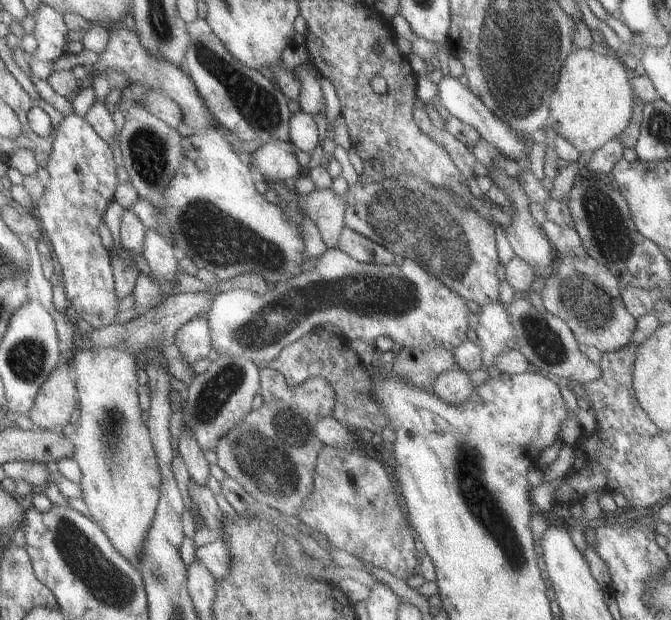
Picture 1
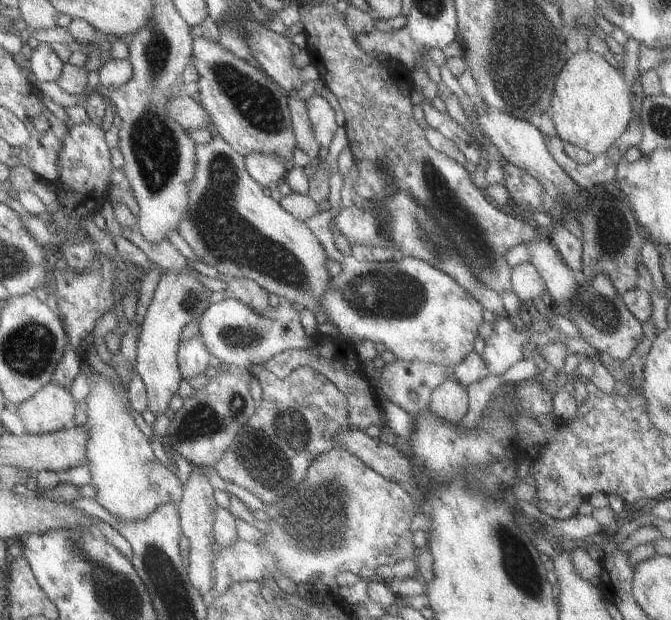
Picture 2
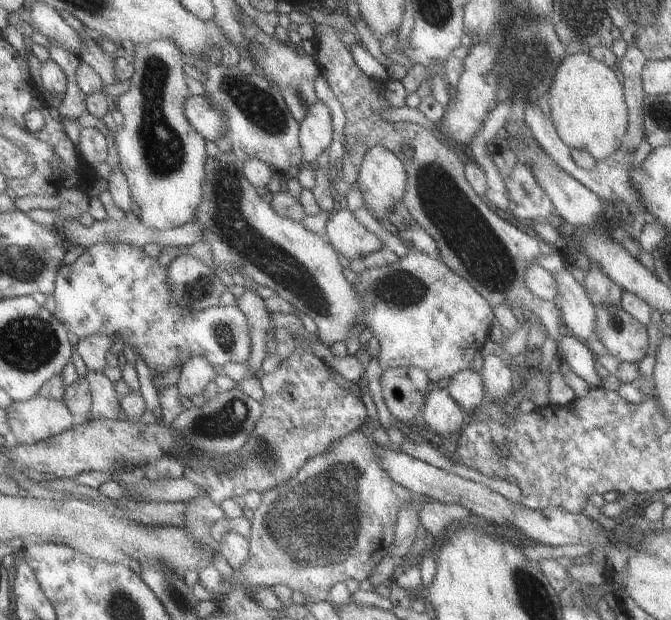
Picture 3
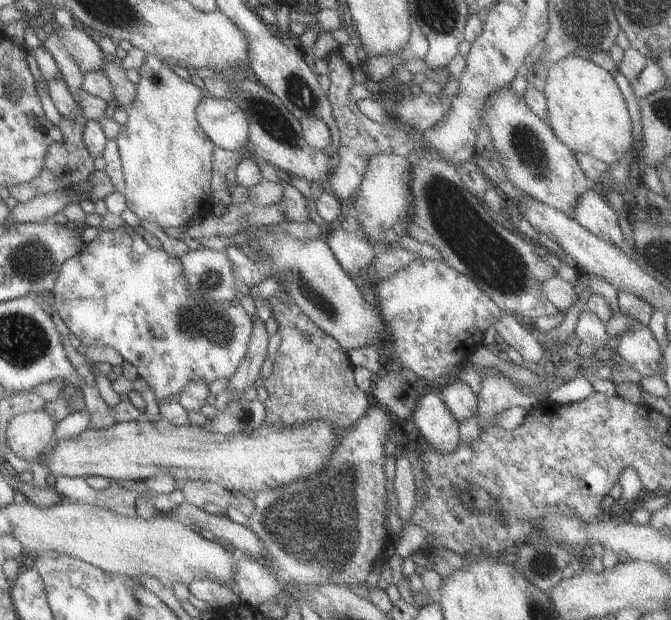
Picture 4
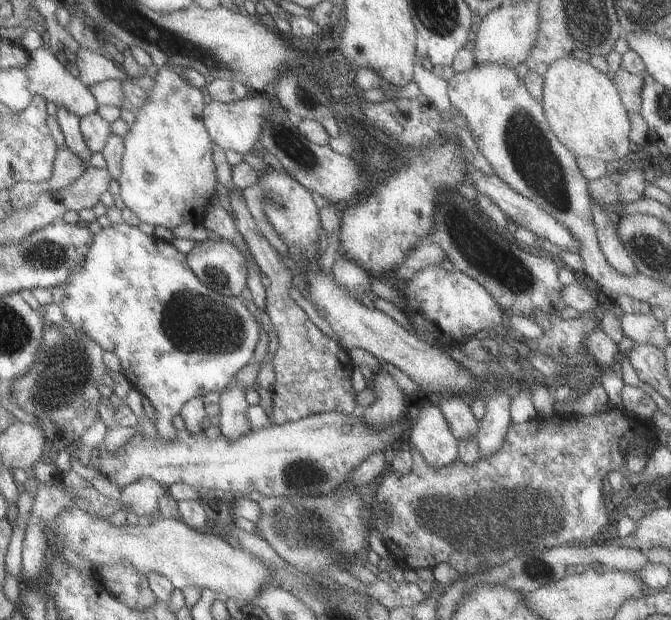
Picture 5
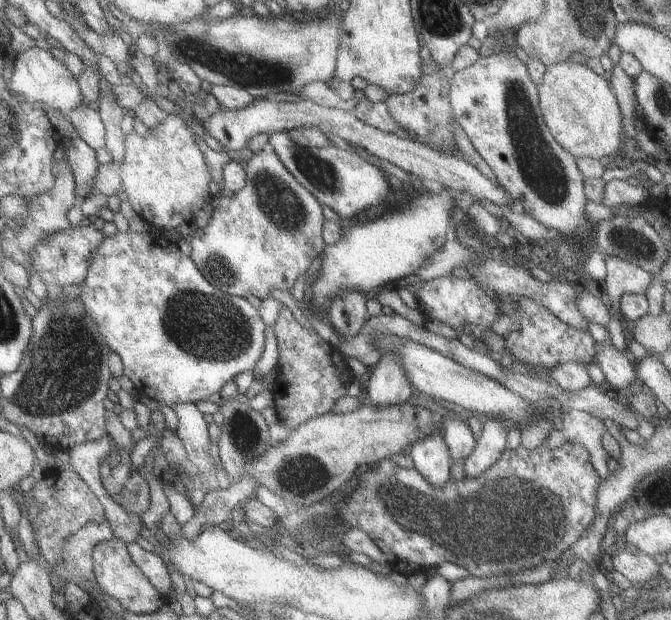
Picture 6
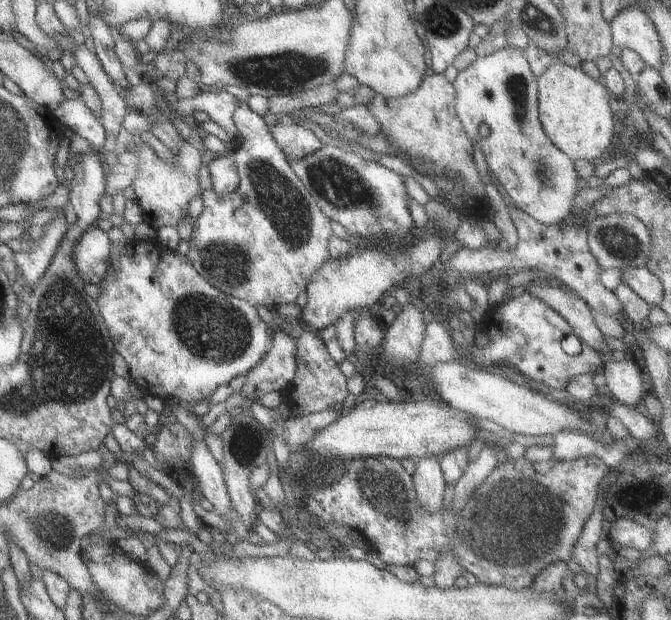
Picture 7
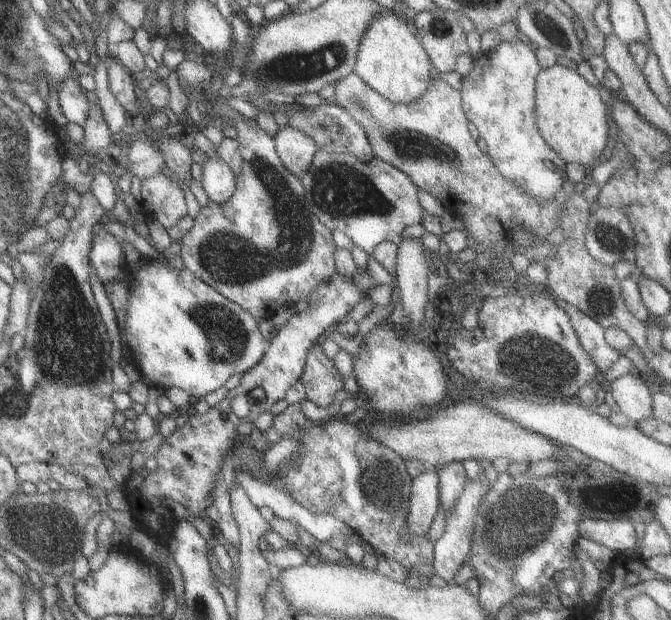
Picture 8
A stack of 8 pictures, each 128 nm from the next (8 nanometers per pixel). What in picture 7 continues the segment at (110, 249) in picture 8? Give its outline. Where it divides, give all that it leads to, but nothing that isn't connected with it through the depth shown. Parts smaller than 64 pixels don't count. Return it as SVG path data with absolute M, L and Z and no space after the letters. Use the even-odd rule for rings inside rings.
M96 224L89 225L72 247L72 261L79 278L89 284L98 284L108 271L111 241Z

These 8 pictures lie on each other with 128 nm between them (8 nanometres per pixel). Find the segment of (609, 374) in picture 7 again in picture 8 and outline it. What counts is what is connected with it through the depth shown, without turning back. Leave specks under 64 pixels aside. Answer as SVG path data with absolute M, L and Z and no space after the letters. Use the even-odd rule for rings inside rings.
M636 372L618 376L606 385L630 424L652 417L652 391Z

